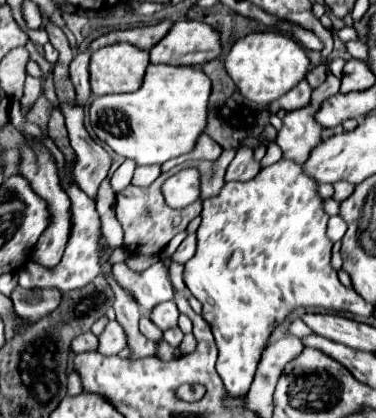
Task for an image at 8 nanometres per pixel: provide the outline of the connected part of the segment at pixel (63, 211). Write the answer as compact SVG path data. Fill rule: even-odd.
M25 141L25 147L23 147L23 163L21 163L21 171L19 171L27 183L31 185L31 189L47 203L49 213L51 213L51 227L47 227L47 231L43 231L43 235L39 237L35 249L33 249L33 261L39 263L39 265L47 265L47 267L55 267L59 261L61 261L61 255L63 255L63 247L65 247L65 241L71 233L71 199L67 197L67 193L61 189L59 185L59 177L57 177L57 165L55 165L55 159L41 147L37 145L35 141Z

